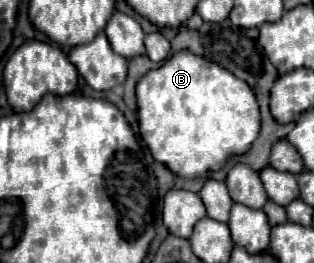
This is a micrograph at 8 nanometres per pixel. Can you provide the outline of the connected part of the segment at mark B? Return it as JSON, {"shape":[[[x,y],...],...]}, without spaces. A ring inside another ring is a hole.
{"shape":[[[177,52],[137,84],[137,116],[153,158],[181,178],[219,170],[233,154],[245,154],[259,134],[259,106],[247,82],[193,52]]]}

